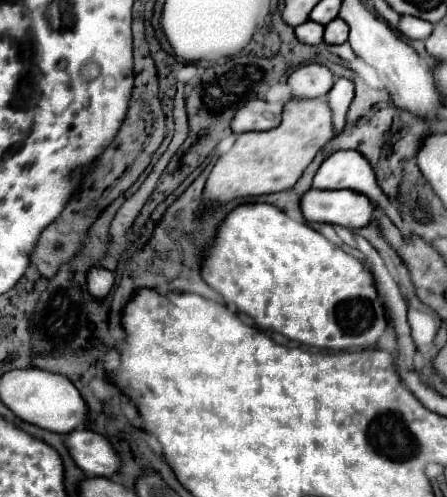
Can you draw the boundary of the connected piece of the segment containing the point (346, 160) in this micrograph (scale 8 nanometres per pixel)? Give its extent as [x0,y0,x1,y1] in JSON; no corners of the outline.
[315,149,387,203]

